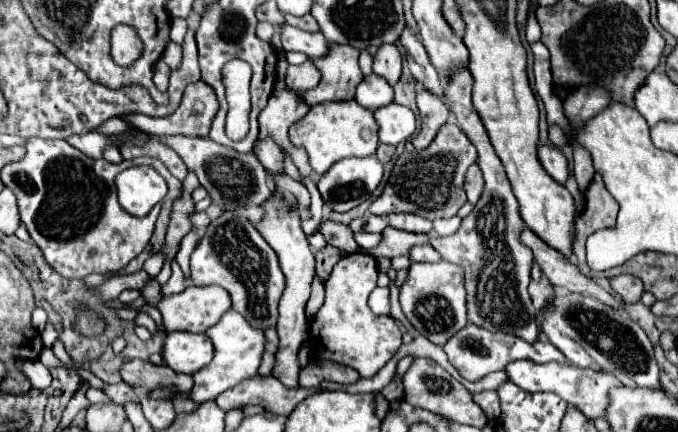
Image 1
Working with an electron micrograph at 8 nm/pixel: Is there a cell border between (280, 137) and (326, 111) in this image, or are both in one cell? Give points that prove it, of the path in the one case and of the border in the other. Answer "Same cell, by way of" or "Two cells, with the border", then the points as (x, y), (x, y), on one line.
Two cells, with the border (310, 107), (305, 117), (301, 118), (300, 122), (294, 123), (289, 128), (288, 133), (290, 141), (295, 146), (304, 148), (307, 151), (311, 166)

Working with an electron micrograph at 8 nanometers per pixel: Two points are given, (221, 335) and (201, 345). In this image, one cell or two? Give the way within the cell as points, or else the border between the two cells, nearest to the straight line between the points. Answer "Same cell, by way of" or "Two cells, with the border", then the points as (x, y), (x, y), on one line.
Two cells, with the border (192, 375), (201, 370), (201, 368), (208, 366), (214, 358), (215, 347), (206, 333)

